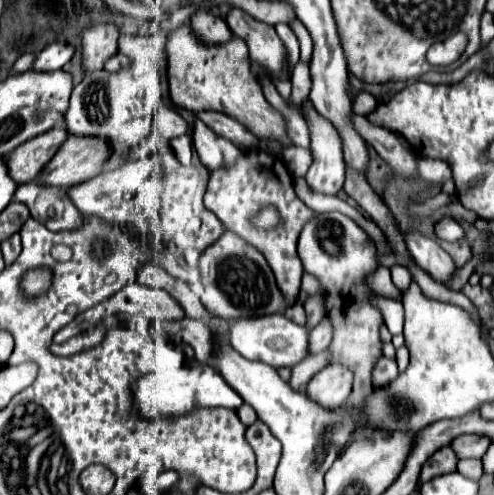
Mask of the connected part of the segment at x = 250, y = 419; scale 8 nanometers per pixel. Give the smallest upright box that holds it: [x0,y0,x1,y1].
[237,403,257,427]

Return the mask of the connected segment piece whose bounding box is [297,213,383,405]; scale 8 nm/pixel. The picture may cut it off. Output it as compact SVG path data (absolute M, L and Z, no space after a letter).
M317 213L299 233L299 257L307 273L315 275L327 291L325 309L327 317L335 327L331 341L333 359L331 363L343 363L355 373L353 393L349 397L351 405L361 405L361 401L373 391L371 371L381 355L379 325L383 317L379 309L371 307L367 301L369 289L363 285L365 277L377 269L375 257L377 249L369 235L347 215L343 213Z

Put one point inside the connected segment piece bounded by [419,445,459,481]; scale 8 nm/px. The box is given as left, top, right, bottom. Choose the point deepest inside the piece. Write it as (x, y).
(444, 461)

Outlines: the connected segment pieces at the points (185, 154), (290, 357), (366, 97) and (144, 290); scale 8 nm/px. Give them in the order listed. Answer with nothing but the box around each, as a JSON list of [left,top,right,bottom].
[[169,135,191,165],[229,313,309,369],[352,92,376,115],[109,283,185,321]]

